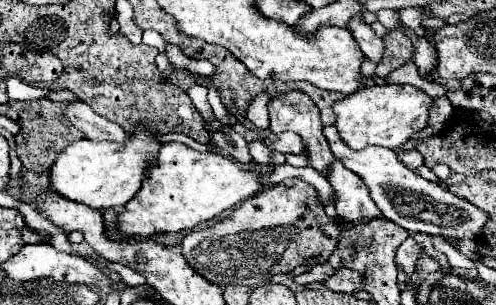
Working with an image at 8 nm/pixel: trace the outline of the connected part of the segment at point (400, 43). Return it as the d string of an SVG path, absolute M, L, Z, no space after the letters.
M387 31L387 35L383 37L383 43L385 43L385 55L383 55L381 63L377 63L375 73L377 73L377 77L387 79L387 75L391 71L401 67L407 59L411 59L413 45L405 35L401 35L401 31Z

